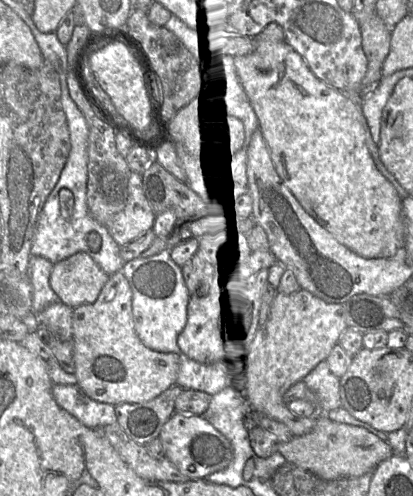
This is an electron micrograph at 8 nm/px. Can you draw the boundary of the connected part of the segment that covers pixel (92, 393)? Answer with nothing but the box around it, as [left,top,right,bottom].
[72,272,178,406]

